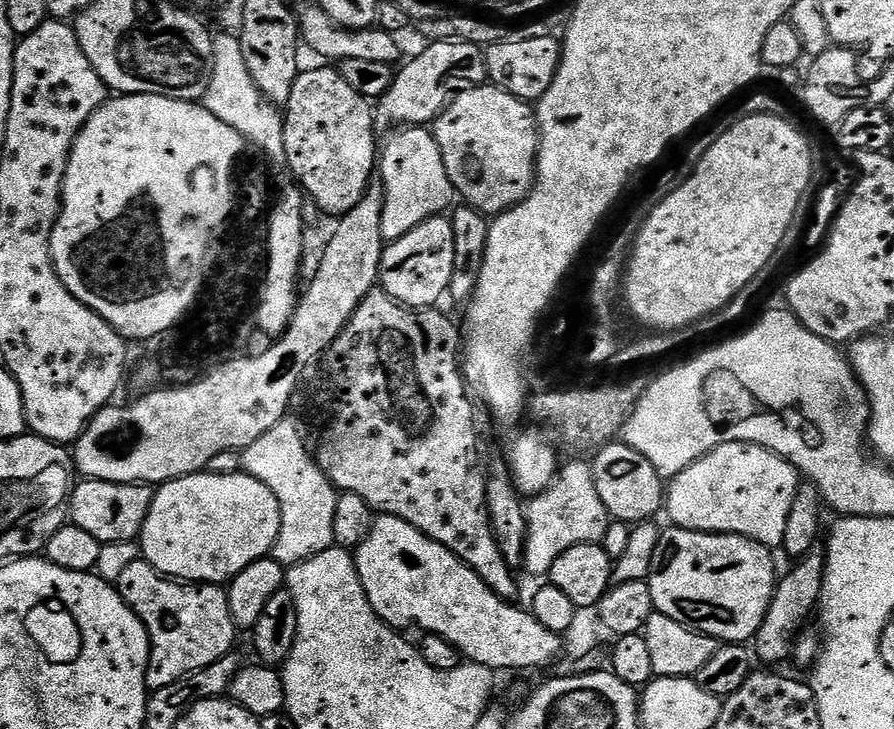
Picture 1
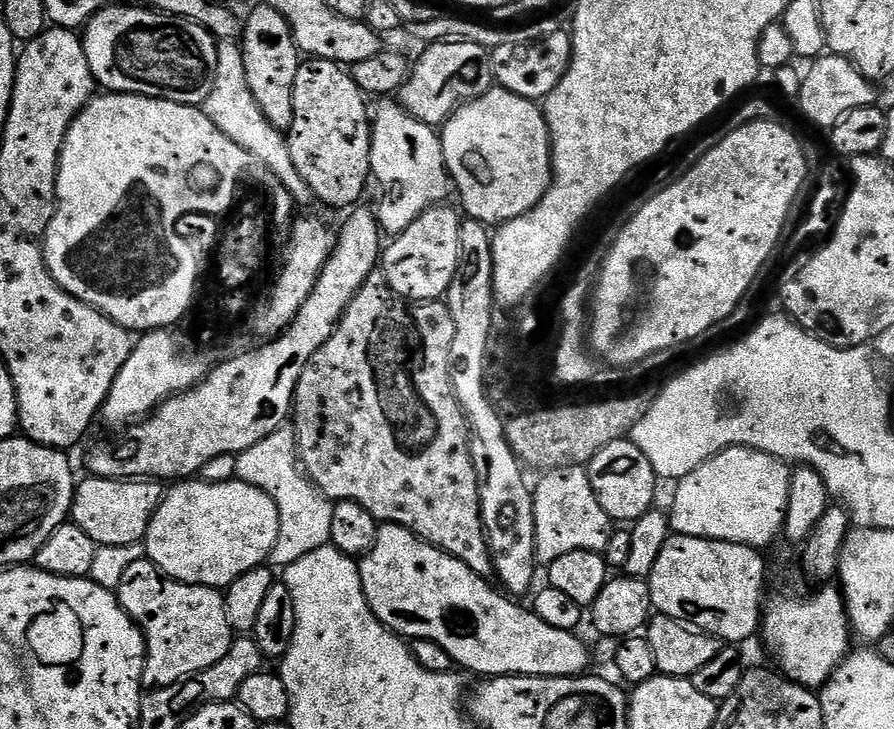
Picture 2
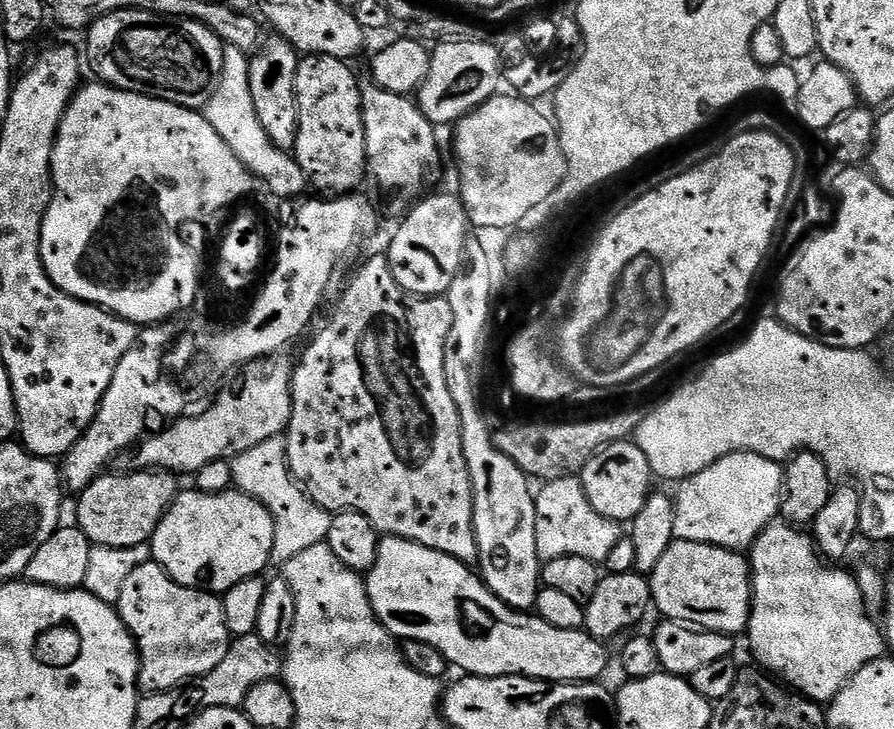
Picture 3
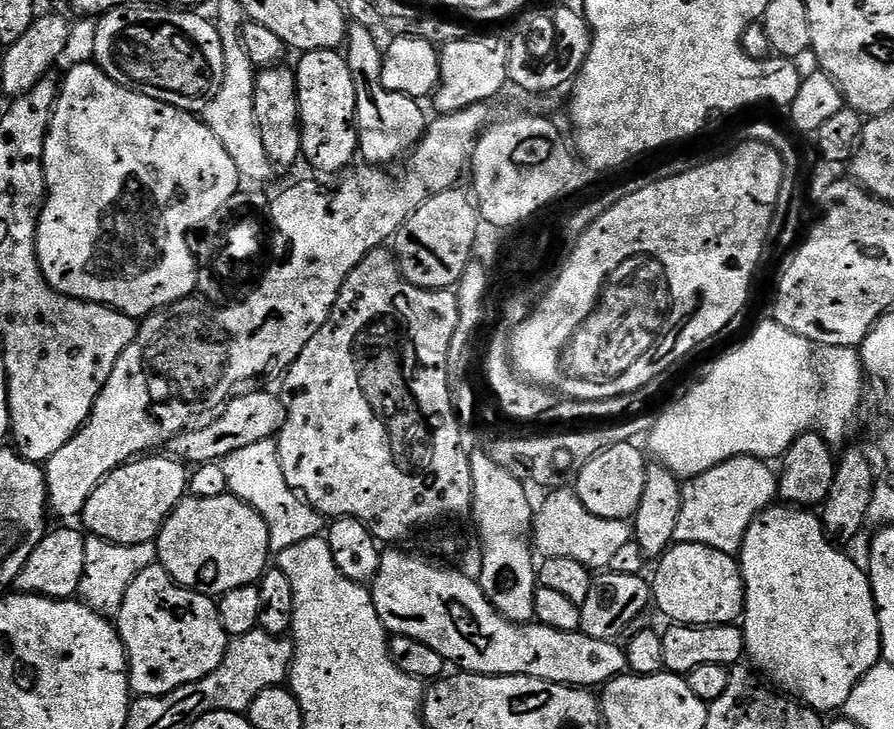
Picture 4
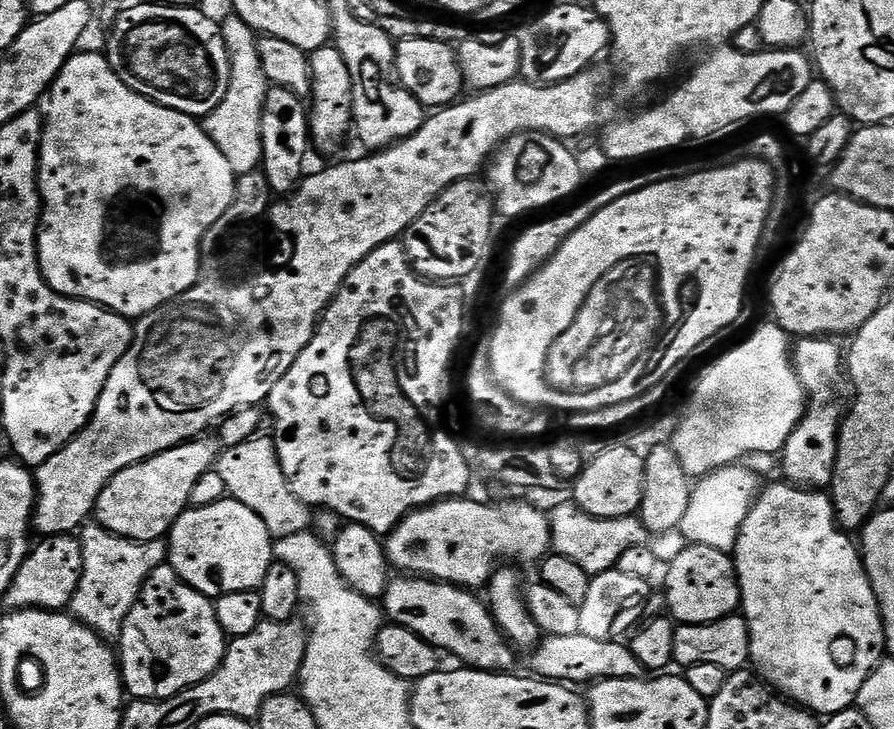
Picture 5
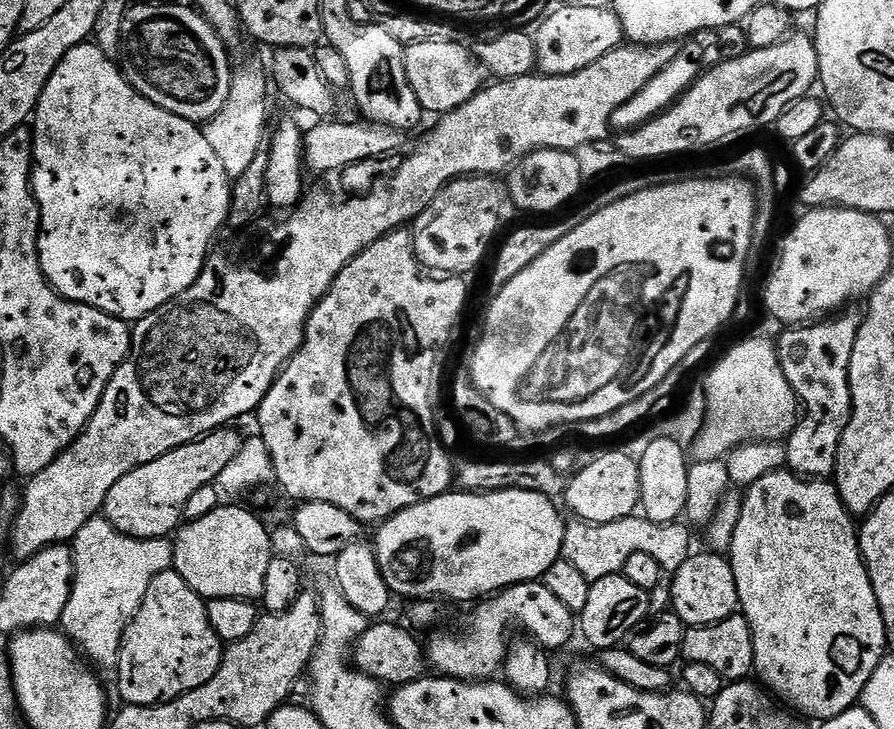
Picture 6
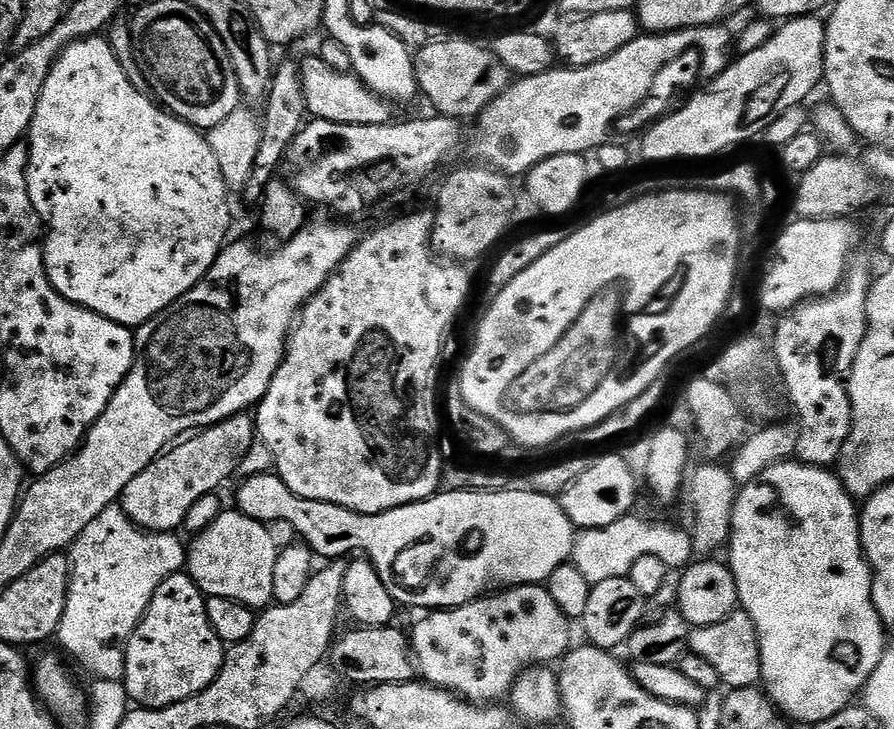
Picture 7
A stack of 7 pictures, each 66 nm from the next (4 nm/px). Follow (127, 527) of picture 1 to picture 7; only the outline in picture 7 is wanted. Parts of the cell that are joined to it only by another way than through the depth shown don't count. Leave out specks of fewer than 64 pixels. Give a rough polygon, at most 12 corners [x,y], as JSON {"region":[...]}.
{"region":[[231,416],[161,452],[118,507],[145,532],[237,475],[256,439]]}

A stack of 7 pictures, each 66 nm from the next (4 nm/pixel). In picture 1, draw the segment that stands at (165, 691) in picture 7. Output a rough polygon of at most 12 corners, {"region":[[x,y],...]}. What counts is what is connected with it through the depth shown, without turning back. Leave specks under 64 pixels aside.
{"region":[[143,558],[114,584],[148,631],[149,689],[233,651],[223,587]]}

